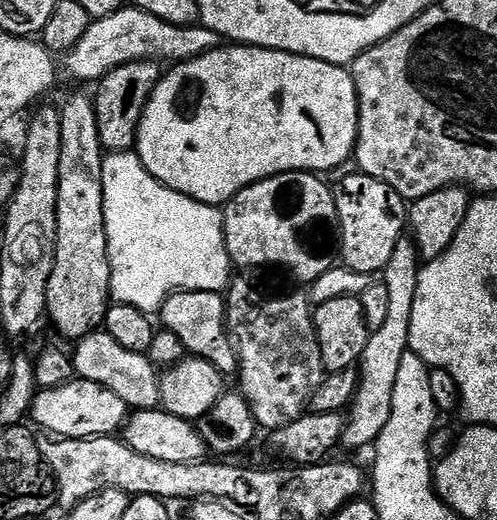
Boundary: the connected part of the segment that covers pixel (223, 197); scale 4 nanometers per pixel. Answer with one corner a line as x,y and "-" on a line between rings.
222,44
216,50
209,50
197,58
187,59
166,69
158,80
157,87
147,100
142,119
139,120
135,152
141,162
158,178
163,185
187,196
196,202
208,206
224,207
243,188
264,178
276,174
286,174
296,170
310,172
325,172
321,170
337,170
345,161
354,157
357,148
357,129
359,128
359,104
357,103
357,86
353,83
353,75
344,66
336,66
323,60
305,58
301,54
288,54
282,50
265,50
261,46
246,46
244,44

